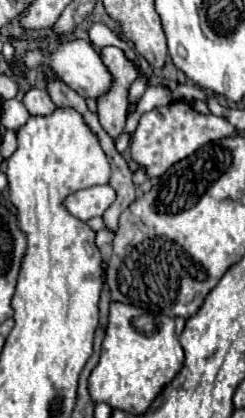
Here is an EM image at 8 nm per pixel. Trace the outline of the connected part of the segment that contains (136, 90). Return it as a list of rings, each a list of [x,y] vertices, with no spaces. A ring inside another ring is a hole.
[[[138,78],[134,84],[130,84],[130,92],[128,92],[128,106],[132,106],[146,90],[146,78]]]

